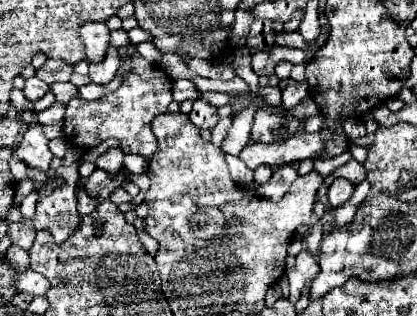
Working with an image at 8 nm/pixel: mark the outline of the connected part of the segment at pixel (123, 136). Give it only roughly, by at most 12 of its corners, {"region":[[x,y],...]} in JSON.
{"region":[[133,57],[117,91],[69,101],[63,133],[85,151],[115,137],[151,157],[171,77]]}

